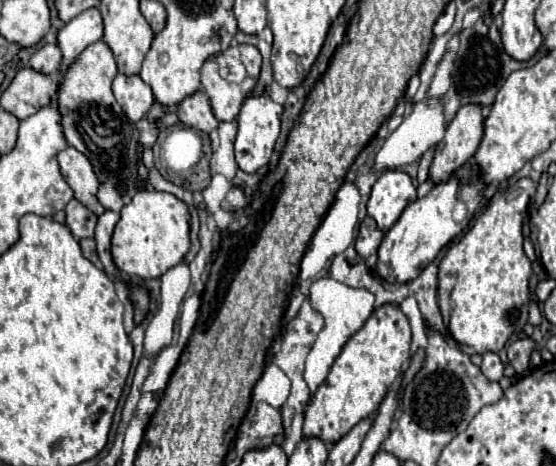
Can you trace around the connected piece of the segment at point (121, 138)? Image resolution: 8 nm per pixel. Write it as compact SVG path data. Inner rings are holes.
M105 41L89 45L77 55L63 75L57 91L57 111L61 115L61 127L67 143L85 153L95 167L99 179L99 203L105 209L119 213L129 199L147 185L137 183L137 133L113 97L111 83L115 75L117 65L109 45Z

